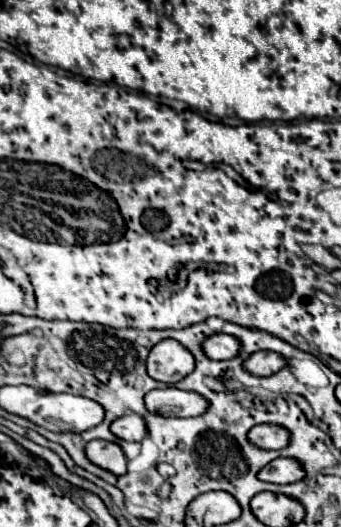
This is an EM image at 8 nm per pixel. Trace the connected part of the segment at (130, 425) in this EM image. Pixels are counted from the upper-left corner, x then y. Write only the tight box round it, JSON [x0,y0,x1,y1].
[111,413,149,441]

